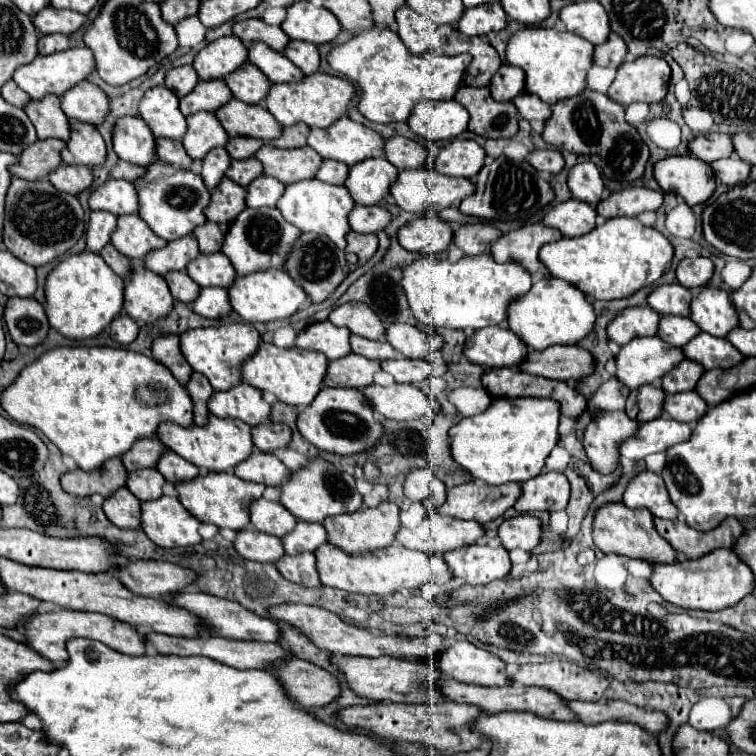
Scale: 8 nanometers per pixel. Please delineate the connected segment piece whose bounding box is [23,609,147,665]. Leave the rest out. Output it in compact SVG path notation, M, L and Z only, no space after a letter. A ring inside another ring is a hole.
M61 609L61 611L51 611L51 613L37 613L35 617L27 619L23 623L25 627L25 635L29 639L29 645L43 655L49 661L55 661L57 665L63 665L69 661L69 653L65 649L65 643L69 639L75 637L83 637L83 639L93 639L93 641L101 641L107 647L127 653L127 655L145 655L145 637L129 623L117 621L113 617L101 615L101 613L81 613L81 611L69 611L69 609Z

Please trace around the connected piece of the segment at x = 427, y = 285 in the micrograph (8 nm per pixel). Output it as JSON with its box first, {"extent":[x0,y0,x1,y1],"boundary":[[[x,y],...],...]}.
{"extent":[401,253,531,329],"boundary":[[[491,253],[461,257],[457,263],[437,257],[421,257],[403,269],[401,287],[411,313],[429,327],[483,329],[501,325],[507,305],[531,289],[529,271],[519,263],[497,263]]]}

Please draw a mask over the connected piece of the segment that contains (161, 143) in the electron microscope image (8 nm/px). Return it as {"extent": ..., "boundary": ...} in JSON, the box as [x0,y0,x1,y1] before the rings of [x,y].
{"extent":[155,139,191,169],"boundary":[[[157,139],[155,145],[157,157],[165,163],[171,163],[175,167],[183,167],[183,169],[191,169],[191,157],[185,153],[181,141],[177,139]]]}

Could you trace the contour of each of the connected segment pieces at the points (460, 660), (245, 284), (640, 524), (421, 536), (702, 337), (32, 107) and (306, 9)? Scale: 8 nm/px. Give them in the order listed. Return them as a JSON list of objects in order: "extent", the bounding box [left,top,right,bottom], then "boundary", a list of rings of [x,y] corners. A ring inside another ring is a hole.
[{"extent":[437,641,511,687],"boundary":[[[455,641],[443,651],[437,663],[443,675],[451,675],[457,681],[497,687],[511,685],[511,675],[505,671],[505,663],[471,641]]]},{"extent":[227,269,309,323],"boundary":[[[267,269],[267,271],[257,271],[251,275],[237,275],[235,281],[227,289],[229,293],[229,303],[235,313],[239,313],[245,321],[255,323],[267,323],[267,321],[277,321],[291,317],[301,305],[307,305],[309,299],[303,295],[303,289],[293,283],[293,279],[283,271],[283,269]]]},{"extent":[593,503,677,563],"boundary":[[[605,503],[595,509],[593,517],[593,541],[603,553],[621,553],[643,561],[663,561],[671,563],[677,559],[673,547],[657,533],[653,525],[653,515],[645,507],[629,509],[625,503]]]},{"extent":[395,515,485,555],"boundary":[[[429,515],[417,527],[405,529],[401,527],[395,535],[395,541],[407,549],[425,551],[433,555],[441,555],[445,551],[459,549],[463,545],[471,545],[483,539],[485,531],[481,523],[459,521],[443,515]]]},{"extent":[681,333,743,369],"boundary":[[[699,333],[691,339],[691,343],[681,347],[683,355],[691,361],[701,363],[705,369],[711,367],[733,367],[743,359],[743,355],[727,343],[727,339],[713,337],[707,333]]]},{"extent":[23,95,69,141],"boundary":[[[45,95],[43,99],[29,101],[23,107],[23,111],[35,125],[39,139],[49,139],[49,137],[61,141],[69,139],[69,119],[67,115],[63,115],[57,95]]]},{"extent":[281,1,341,45],"boundary":[[[297,1],[289,5],[281,29],[289,35],[289,39],[301,39],[315,45],[333,41],[341,31],[335,15],[331,15],[325,7],[315,7],[311,1]]]}]

